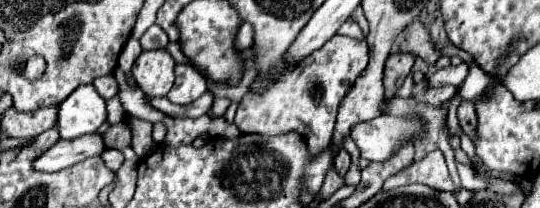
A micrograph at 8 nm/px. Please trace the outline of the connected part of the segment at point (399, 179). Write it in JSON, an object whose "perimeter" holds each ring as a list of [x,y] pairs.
{"perimeter":[[[434,150],[434,152],[426,154],[420,162],[412,162],[408,168],[390,176],[384,182],[384,190],[392,190],[396,186],[412,184],[412,182],[432,186],[434,190],[452,190],[452,192],[456,190],[452,180],[450,180],[450,174],[448,174],[444,154],[440,150]]]}

